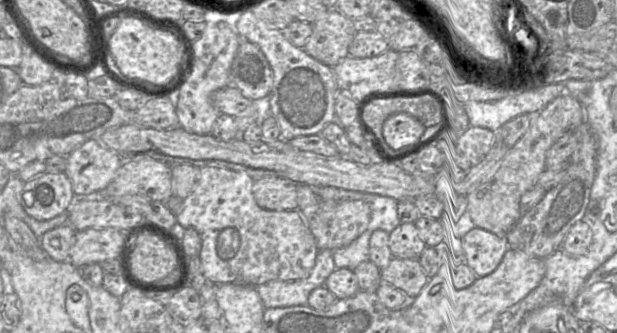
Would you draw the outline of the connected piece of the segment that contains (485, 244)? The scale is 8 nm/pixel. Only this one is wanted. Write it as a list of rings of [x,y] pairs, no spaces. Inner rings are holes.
[[[473,228],[462,238],[466,264],[478,277],[491,274],[500,264],[509,249],[503,235],[497,235],[481,228]]]

